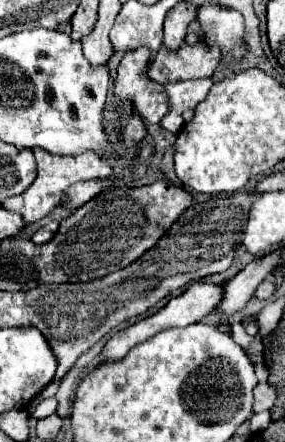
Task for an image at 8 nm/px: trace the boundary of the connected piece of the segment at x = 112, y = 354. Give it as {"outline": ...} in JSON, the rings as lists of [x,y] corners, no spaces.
{"outline":[[[205,281],[193,283],[183,295],[169,299],[169,303],[167,303],[161,311],[157,311],[155,315],[145,317],[145,319],[141,319],[141,321],[129,325],[127,329],[115,333],[115,335],[109,339],[109,343],[105,345],[105,349],[103,349],[103,353],[101,353],[101,359],[103,359],[103,361],[117,361],[117,359],[125,357],[125,355],[129,353],[129,349],[133,349],[135,345],[147,341],[147,339],[151,339],[151,337],[155,337],[157,333],[161,333],[161,331],[165,331],[165,329],[171,329],[171,327],[187,327],[187,325],[191,325],[191,323],[199,323],[203,317],[207,317],[209,313],[213,313],[213,311],[219,307],[219,303],[221,303],[221,299],[223,299],[223,287],[225,287],[223,283],[205,283]]]}

